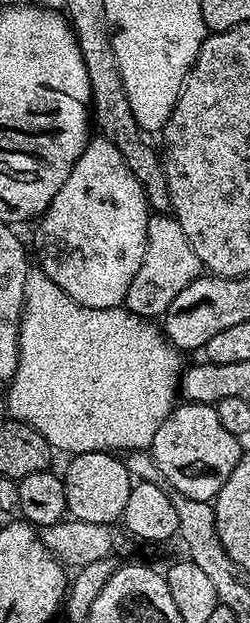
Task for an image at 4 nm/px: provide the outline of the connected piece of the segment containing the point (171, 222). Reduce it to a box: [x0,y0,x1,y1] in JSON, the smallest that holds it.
[124,214,203,319]

